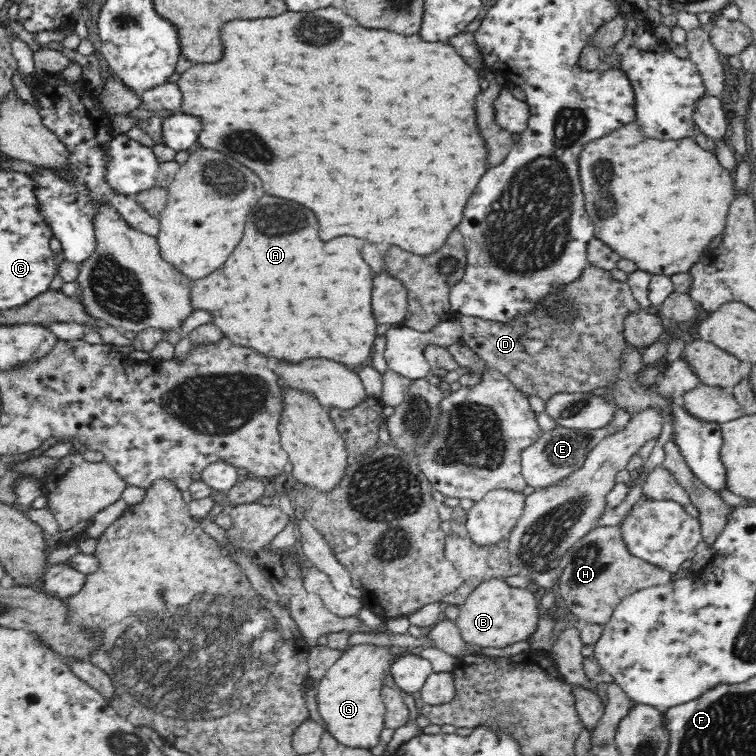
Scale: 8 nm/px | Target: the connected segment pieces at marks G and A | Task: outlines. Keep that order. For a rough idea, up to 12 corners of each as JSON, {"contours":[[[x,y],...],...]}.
{"contours":[[[347,647],[316,687],[325,732],[348,747],[380,743],[381,690],[397,657]],[[262,198],[190,305],[234,345],[352,368],[374,351],[358,238]]]}

